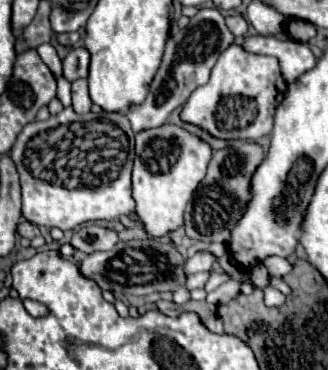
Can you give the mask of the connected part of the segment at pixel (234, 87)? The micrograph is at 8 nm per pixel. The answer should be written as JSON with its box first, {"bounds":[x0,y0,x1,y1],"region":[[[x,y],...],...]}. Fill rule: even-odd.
{"bounds":[181,44,287,140],"region":[[[231,44],[213,66],[209,82],[199,86],[183,104],[181,120],[199,126],[213,138],[259,140],[271,132],[273,114],[281,104],[285,90],[287,86],[283,82],[277,58],[251,54],[237,44]]]}

